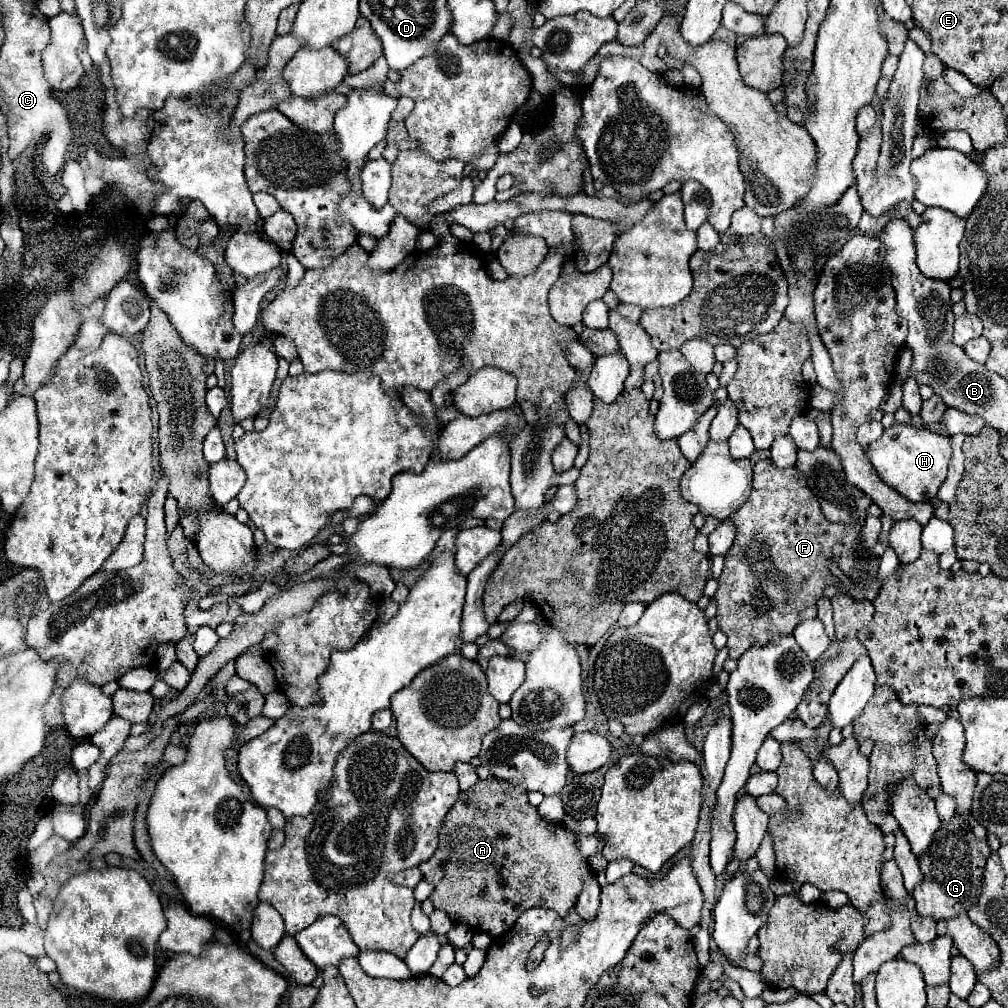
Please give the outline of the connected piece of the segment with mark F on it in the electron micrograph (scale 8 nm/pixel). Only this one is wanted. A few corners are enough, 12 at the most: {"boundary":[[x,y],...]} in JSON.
{"boundary":[[753,466],[715,600],[729,658],[817,616],[833,546],[793,466]]}

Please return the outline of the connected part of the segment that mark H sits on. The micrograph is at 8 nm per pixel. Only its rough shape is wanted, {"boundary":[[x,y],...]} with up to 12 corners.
{"boundary":[[893,424],[867,458],[911,502],[937,496],[951,438]]}

